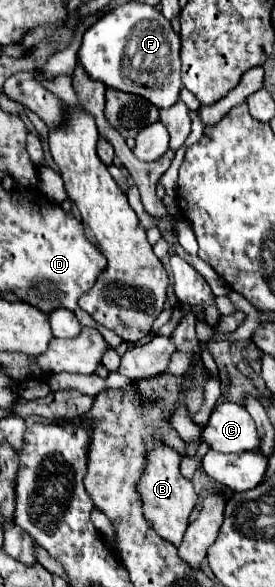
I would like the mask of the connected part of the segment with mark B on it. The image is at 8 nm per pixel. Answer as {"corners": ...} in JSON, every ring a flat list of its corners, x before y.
{"corners":[[155,444,147,456,147,468,141,480,137,480,137,492,143,502,145,520,163,536,163,540,171,542,173,546,181,544,183,534,189,526,189,516,197,506,197,492,191,480,179,474,179,460,181,456,173,448,167,448,167,444]]}

